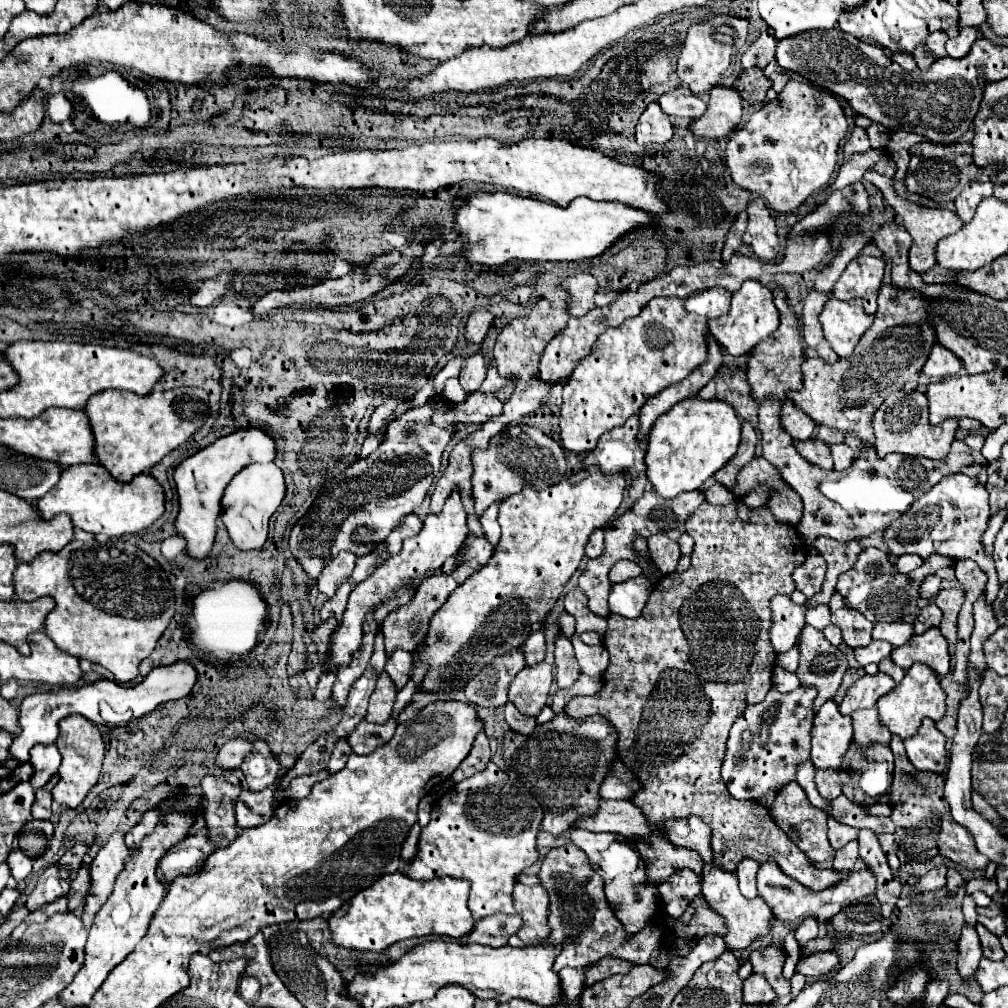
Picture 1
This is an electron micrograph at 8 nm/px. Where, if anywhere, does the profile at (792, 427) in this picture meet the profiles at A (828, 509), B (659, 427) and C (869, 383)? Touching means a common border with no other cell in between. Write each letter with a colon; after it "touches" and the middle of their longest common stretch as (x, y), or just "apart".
A: touches (782, 424)
B: apart
C: touches (802, 411)

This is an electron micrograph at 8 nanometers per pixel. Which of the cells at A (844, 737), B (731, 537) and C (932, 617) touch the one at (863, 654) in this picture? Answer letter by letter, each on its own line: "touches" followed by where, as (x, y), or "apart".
A: apart
B: apart
C: apart

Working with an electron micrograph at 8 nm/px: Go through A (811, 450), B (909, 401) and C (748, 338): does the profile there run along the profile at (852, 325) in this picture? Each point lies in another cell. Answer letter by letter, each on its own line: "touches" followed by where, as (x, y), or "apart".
A: apart
B: apart
C: apart

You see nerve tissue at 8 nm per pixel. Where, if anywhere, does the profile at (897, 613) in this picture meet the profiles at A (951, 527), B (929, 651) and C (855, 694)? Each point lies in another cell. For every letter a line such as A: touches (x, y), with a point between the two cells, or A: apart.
A: touches (938, 555)
B: apart
C: apart

